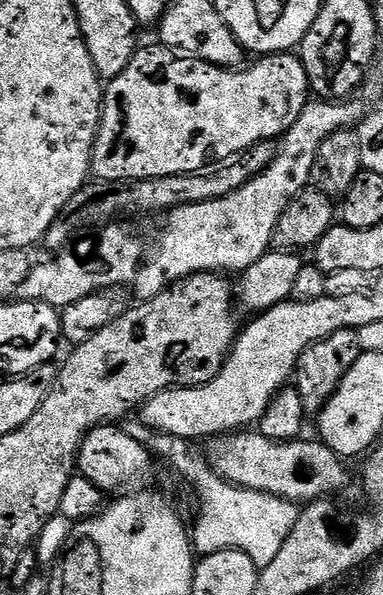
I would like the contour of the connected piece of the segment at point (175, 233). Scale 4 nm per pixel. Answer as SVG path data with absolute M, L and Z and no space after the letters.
M323 98L313 99L305 104L302 114L288 127L276 149L274 162L262 170L246 186L234 190L234 194L226 194L226 198L214 198L210 202L198 202L197 204L183 204L181 208L174 208L167 213L166 221L158 227L153 234L138 236L130 234L120 224L105 225L101 232L105 237L97 241L97 254L94 264L80 266L74 261L72 253L64 252L52 260L42 264L33 265L26 281L18 286L16 296L22 301L38 301L40 304L50 305L57 310L63 310L68 305L73 305L85 296L104 291L108 288L129 288L131 293L139 301L146 301L156 297L163 289L176 284L182 278L193 276L199 272L219 272L221 274L242 274L258 258L262 258L272 248L272 235L274 226L278 226L278 218L282 218L282 210L290 206L290 202L303 188L309 187L311 178L311 166L314 163L315 154L323 140L328 135L344 129L355 129L362 119L360 104L356 98L345 98L335 102Z

